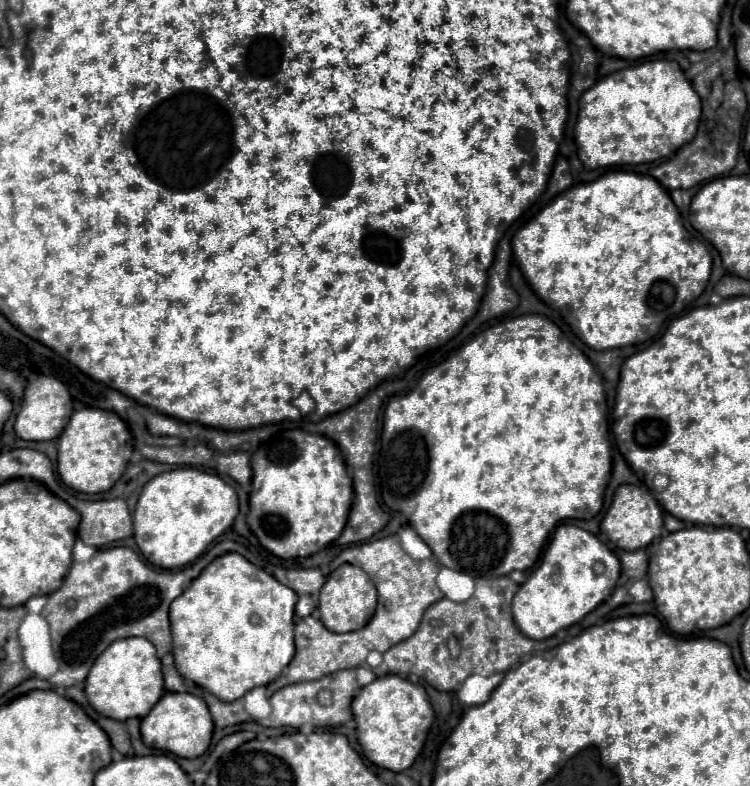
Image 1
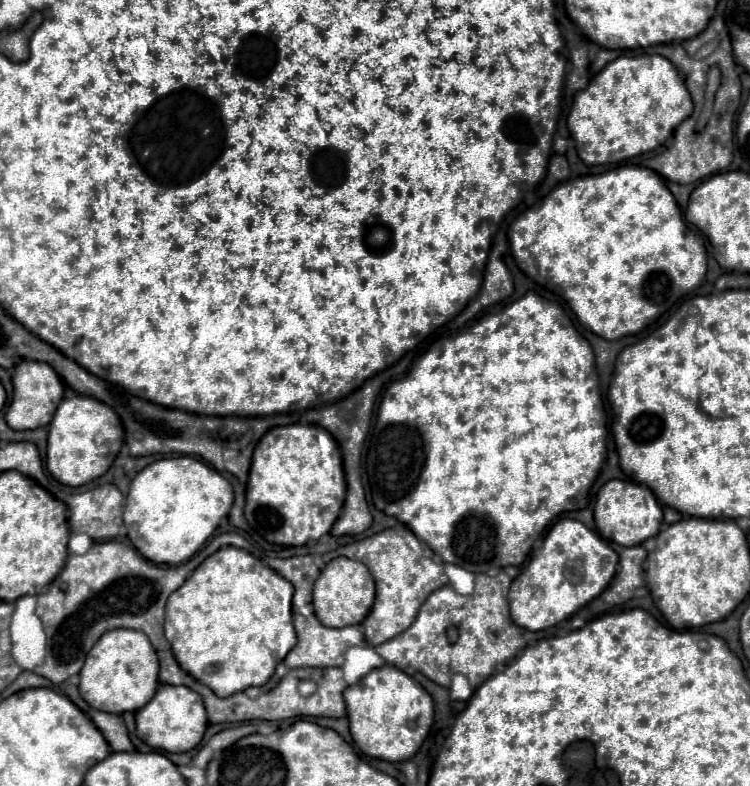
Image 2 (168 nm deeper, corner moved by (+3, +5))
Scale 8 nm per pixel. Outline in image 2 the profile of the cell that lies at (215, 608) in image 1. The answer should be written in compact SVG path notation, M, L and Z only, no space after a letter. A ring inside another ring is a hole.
M223 547L207 557L191 577L173 591L165 609L165 637L173 647L175 659L183 671L211 687L215 695L227 697L253 685L265 685L275 667L297 643L291 615L293 587L287 579L263 565L251 553L237 547Z

